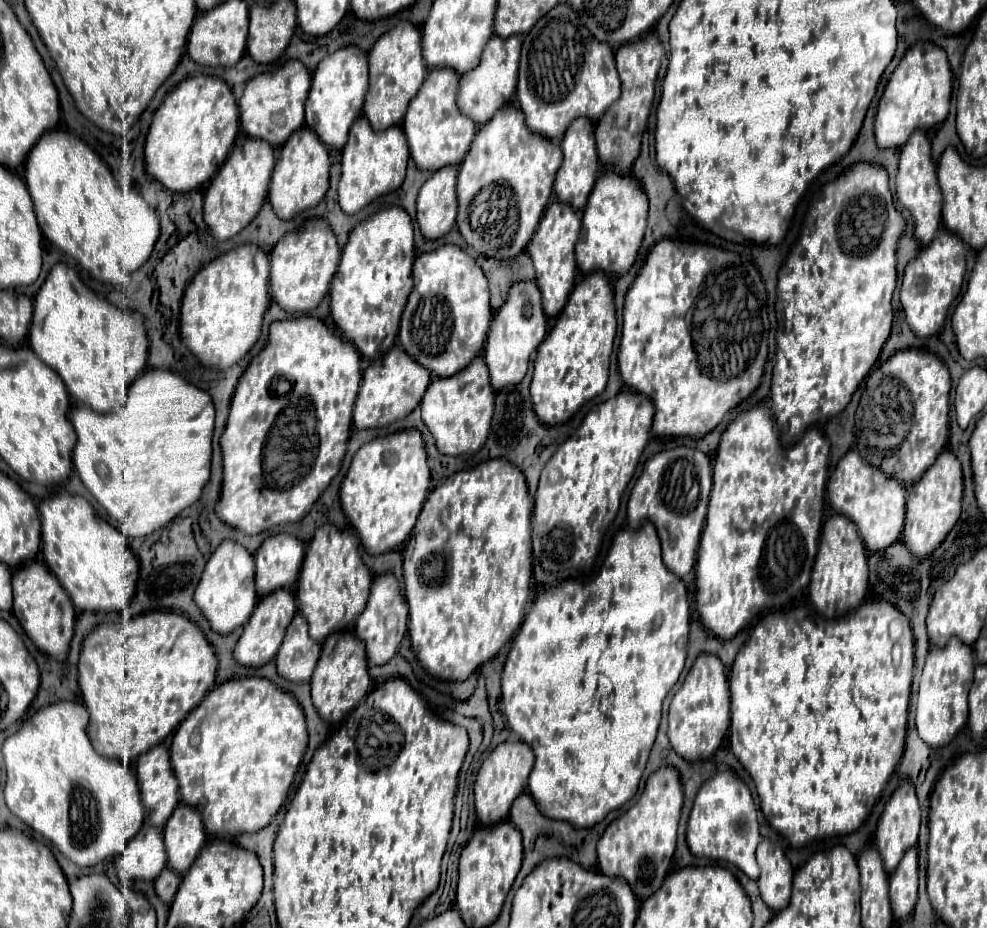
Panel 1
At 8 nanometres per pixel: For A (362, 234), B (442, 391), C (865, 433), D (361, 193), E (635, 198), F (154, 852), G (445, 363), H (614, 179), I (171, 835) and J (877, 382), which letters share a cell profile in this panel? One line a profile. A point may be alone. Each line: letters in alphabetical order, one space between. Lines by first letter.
A
B
C J
D
E H
F
G
I

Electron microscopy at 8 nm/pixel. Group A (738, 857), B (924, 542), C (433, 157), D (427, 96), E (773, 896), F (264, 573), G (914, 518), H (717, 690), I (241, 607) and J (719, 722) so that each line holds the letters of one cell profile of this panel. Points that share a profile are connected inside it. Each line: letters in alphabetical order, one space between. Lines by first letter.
A
B G
C D
E
F
H J
I

